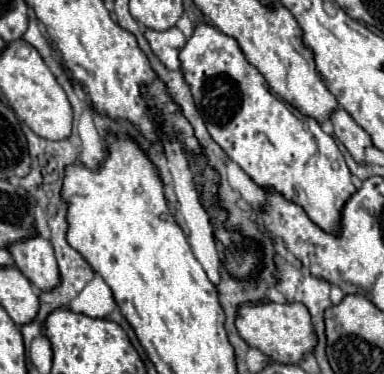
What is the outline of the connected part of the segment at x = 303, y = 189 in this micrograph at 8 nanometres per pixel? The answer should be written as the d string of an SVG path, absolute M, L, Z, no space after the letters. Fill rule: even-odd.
M199 24L193 30L193 36L187 40L185 48L181 50L179 60L183 64L185 78L191 86L197 110L205 118L211 138L225 150L225 154L233 162L237 162L241 170L249 174L249 178L257 186L271 186L271 190L283 194L283 198L287 198L289 202L303 206L307 216L321 230L339 236L339 214L343 214L343 202L347 202L347 198L351 198L351 194L355 194L357 188L353 186L351 172L335 140L329 134L325 134L313 118L301 116L297 110L279 100L279 96L271 92L263 74L247 62L239 44L215 26Z

